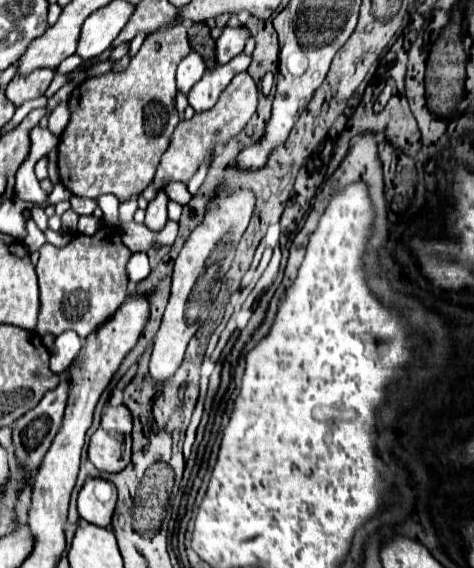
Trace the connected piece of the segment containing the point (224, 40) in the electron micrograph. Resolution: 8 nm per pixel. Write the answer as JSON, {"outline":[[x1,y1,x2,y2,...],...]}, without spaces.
{"outline":[[227,26,217,40,217,50,215,50,217,66,227,64,231,58,241,54,247,38,249,38,249,30,245,26,241,26,241,28,229,28]]}

